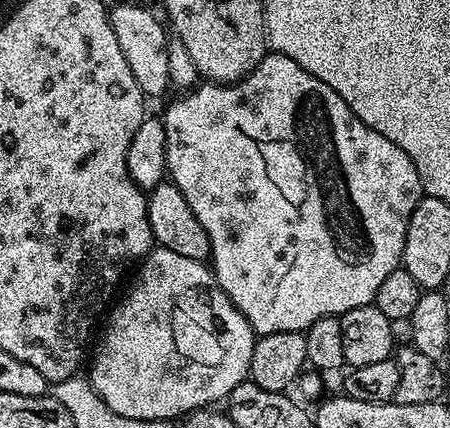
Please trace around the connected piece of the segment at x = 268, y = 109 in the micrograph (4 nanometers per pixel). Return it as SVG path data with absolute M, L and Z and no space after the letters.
M269 51L262 58L262 62L258 62L258 66L249 76L243 76L241 80L236 81L234 84L201 82L185 94L180 94L180 97L165 112L162 112L162 119L167 140L167 175L170 177L171 183L175 184L178 190L182 190L186 202L190 202L190 210L194 210L194 218L198 218L198 222L202 222L202 230L206 230L206 234L210 238L210 246L212 247L210 267L216 281L222 286L222 290L230 298L230 302L234 302L234 306L238 306L238 310L246 318L246 322L250 322L253 332L260 336L278 334L279 332L304 332L318 318L326 318L327 316L341 317L344 313L354 310L354 306L371 304L376 299L378 286L382 286L382 281L395 268L401 267L404 259L404 247L406 246L406 226L410 226L410 214L414 214L414 206L418 206L418 202L422 199L420 179L418 178L418 170L414 166L414 162L410 162L406 150L394 146L394 142L390 142L390 138L382 138L382 134L378 134L378 130L370 130L370 126L366 126L366 122L362 122L362 118L358 118L354 114L354 110L350 110L350 106L346 106L346 102L342 102L339 94L330 86L326 86L326 82L314 78L314 74L302 70L302 66L298 66L298 62L294 62L294 58L286 58L282 54Z

